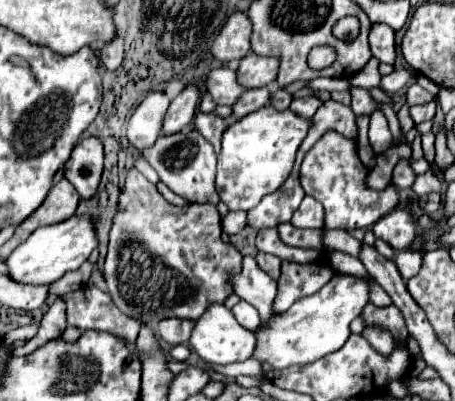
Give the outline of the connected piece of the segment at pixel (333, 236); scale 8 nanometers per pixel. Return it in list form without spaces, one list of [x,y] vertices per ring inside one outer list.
[[[322,230],[322,246],[328,250],[342,250],[352,256],[358,256],[360,252],[360,242],[350,236],[346,230]]]

